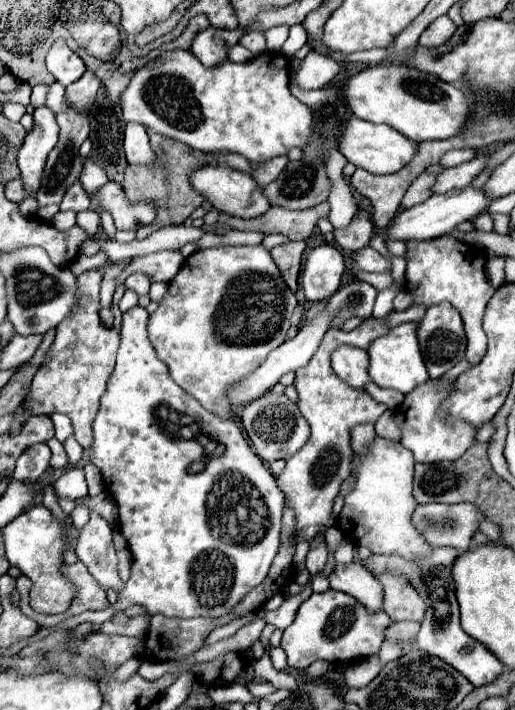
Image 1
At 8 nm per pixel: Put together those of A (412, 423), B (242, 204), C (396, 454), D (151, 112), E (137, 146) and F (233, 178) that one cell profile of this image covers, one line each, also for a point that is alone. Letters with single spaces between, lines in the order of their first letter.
A
B F
C
D
E

